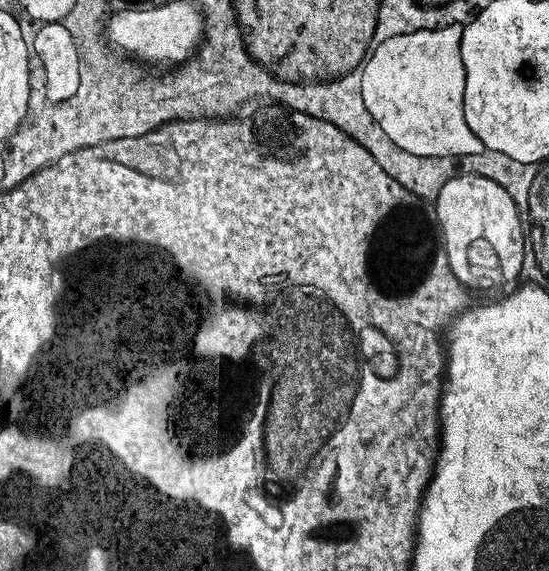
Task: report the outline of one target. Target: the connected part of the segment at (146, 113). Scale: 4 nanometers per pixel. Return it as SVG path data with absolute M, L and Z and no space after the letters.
M236 18L207 26L206 40L201 42L193 59L167 70L170 72L160 77L152 75L144 78L142 70L137 62L116 53L109 54L106 61L103 58L94 60L84 87L68 97L66 111L72 111L74 131L58 135L58 145L54 145L50 157L58 161L58 157L66 157L67 153L78 149L123 137L140 137L175 120L227 118L239 114L239 110L254 99L270 99L285 110L306 113L337 125L338 129L358 141L378 161L378 165L404 188L410 189L423 202L434 201L430 189L422 189L422 185L418 185L418 159L408 159L408 148L396 144L395 139L384 130L383 123L366 109L362 101L360 76L349 76L327 86L321 82L280 80L249 54Z

